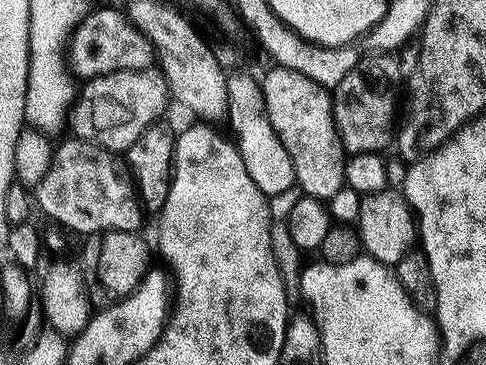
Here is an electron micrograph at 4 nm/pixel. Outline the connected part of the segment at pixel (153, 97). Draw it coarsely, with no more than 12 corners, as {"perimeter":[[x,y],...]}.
{"perimeter":[[156,70],[96,76],[70,130],[127,153],[170,104]]}

